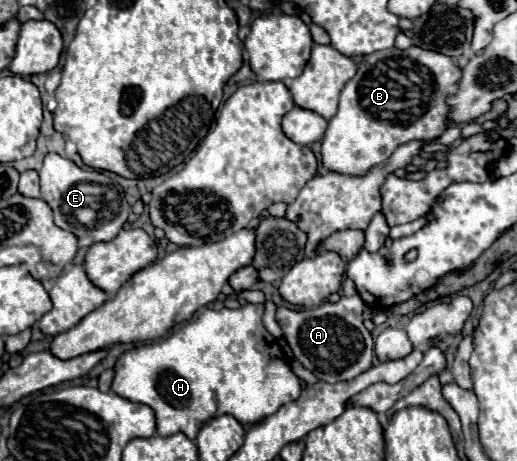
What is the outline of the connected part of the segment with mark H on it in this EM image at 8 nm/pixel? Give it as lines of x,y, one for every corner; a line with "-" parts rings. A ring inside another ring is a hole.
246,303
240,309
204,309
196,319
184,323
180,331
164,337
160,343
146,343
126,351
116,361
116,383
112,381
112,391
130,401
150,405
156,413
156,431
160,437
174,433
184,433
194,439
200,427
218,415
232,415
242,425
252,425
264,417
276,413
282,405
298,399
300,379
292,373
282,349
272,343
272,337
262,325
264,305

